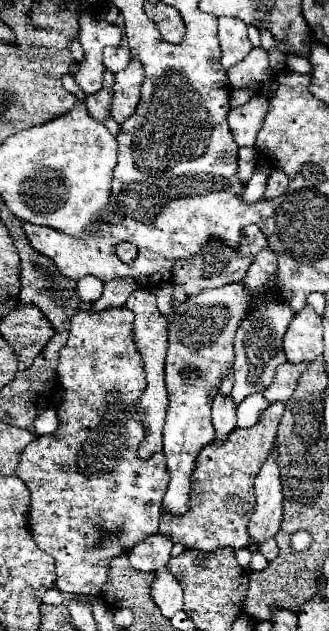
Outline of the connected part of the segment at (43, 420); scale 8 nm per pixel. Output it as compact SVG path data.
M45 409L39 417L35 417L35 433L37 435L49 435L57 429L57 415L55 415L55 409Z

